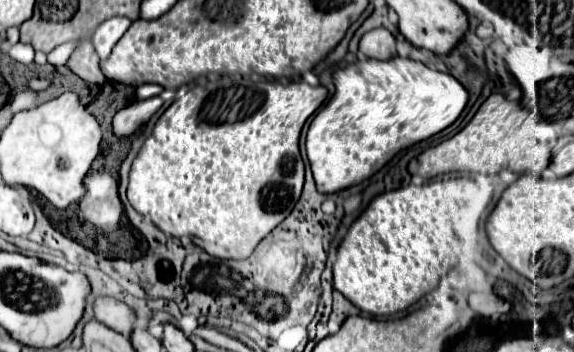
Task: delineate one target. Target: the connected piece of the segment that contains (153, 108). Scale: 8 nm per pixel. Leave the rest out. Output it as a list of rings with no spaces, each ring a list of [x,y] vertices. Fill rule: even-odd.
[[[150,97],[144,101],[134,101],[132,105],[118,111],[112,119],[112,129],[116,137],[132,135],[142,123],[146,123],[162,107],[160,97]]]

